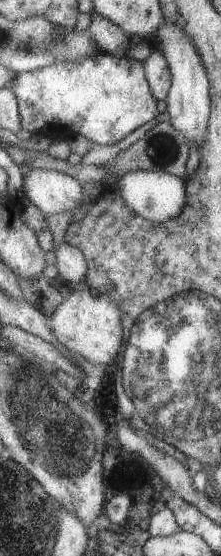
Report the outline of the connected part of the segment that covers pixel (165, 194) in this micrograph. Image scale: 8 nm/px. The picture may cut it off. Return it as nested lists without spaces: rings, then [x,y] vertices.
[[[129,171],[119,178],[111,180],[118,183],[120,195],[124,197],[126,205],[132,212],[156,223],[176,219],[184,211],[186,201],[188,201],[187,182],[166,171]]]

